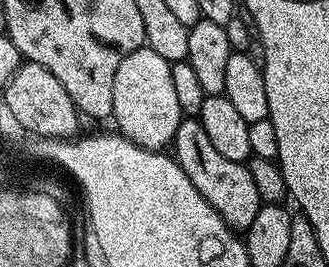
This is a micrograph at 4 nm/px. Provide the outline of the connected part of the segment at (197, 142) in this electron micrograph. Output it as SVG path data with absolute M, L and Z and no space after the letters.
M183 117L182 123L176 128L176 136L172 143L173 157L184 168L188 180L196 184L200 196L220 212L220 216L235 232L245 232L252 224L256 212L260 212L263 202L260 192L256 192L256 184L252 180L249 165L236 160L227 160L220 156L216 148L212 148L212 140L208 140L208 132L204 132L202 123L193 117Z

